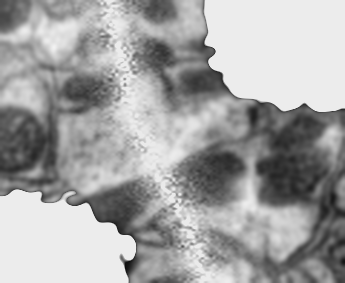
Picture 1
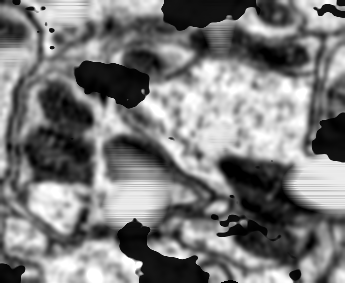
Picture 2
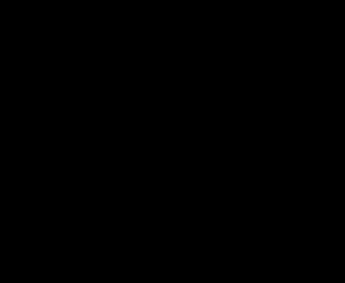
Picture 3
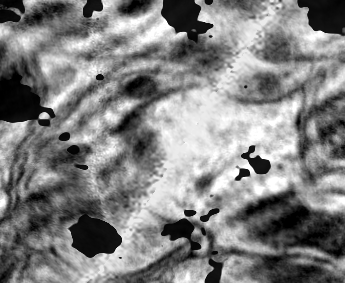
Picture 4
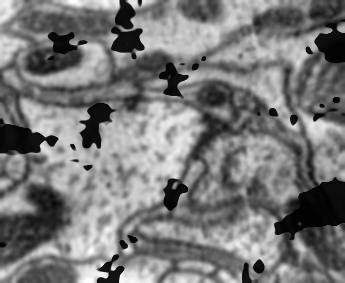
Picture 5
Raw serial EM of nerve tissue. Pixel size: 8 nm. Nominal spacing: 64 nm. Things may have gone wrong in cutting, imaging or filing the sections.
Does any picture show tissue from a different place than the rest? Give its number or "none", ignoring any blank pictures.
none

